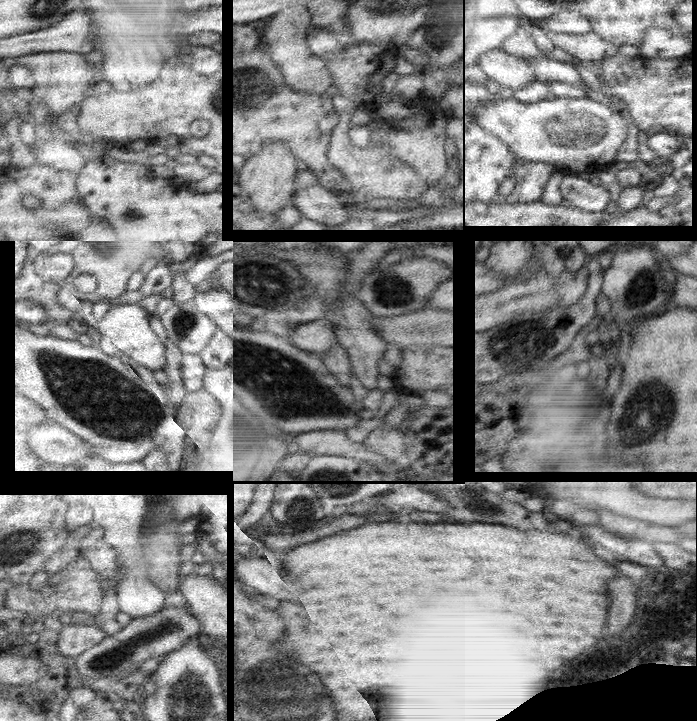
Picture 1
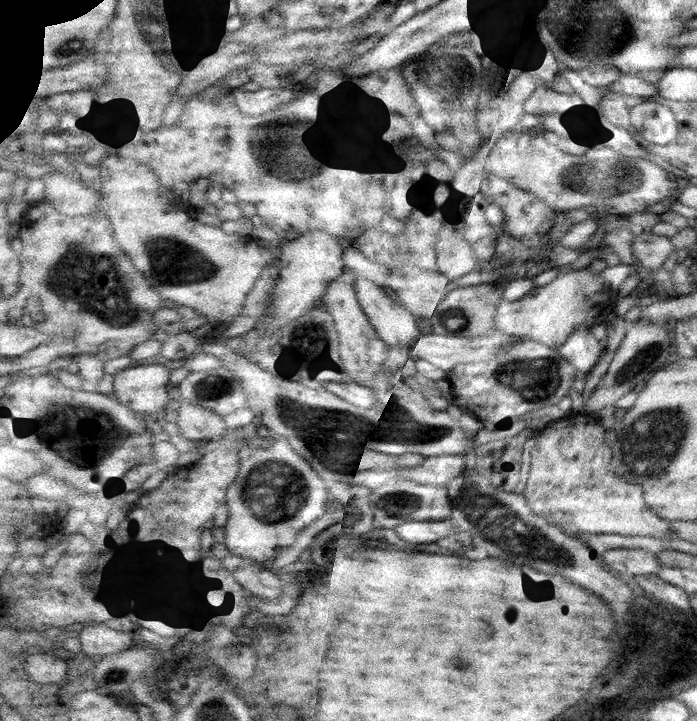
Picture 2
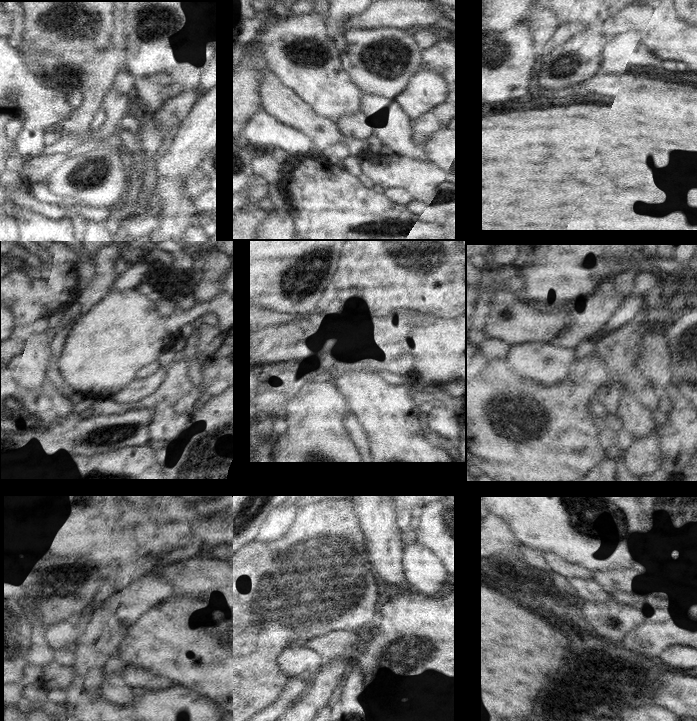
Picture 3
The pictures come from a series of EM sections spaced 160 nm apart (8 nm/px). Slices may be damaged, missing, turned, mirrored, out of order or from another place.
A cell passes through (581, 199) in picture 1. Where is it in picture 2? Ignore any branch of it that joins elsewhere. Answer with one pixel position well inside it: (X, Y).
(651, 251)

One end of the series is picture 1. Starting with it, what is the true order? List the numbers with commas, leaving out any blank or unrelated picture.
1, 2, 3

